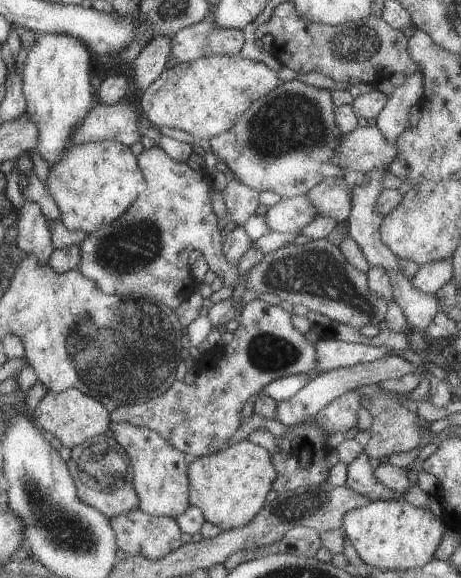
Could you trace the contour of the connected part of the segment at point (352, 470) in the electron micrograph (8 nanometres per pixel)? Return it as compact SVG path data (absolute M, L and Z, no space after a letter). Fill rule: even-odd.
M361 451L351 463L348 463L347 469L347 487L361 493L361 495L365 495L365 497L369 497L372 501L400 499L403 497L395 490L383 485L373 475L375 469L370 465L369 455L364 451Z

